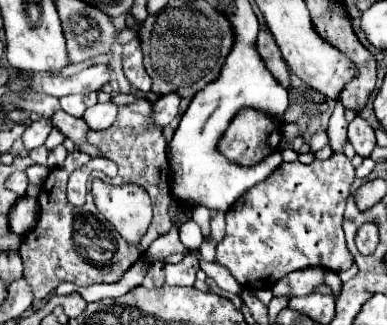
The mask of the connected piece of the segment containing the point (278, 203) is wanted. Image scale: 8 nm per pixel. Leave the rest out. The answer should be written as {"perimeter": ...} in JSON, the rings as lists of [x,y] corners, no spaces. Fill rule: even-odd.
{"perimeter":[[[342,151],[332,153],[326,161],[312,161],[310,165],[302,165],[300,161],[282,163],[268,181],[254,185],[244,197],[240,197],[240,201],[236,201],[236,205],[232,205],[232,209],[228,209],[226,235],[216,245],[218,263],[224,265],[246,289],[270,289],[280,277],[306,267],[318,265],[336,273],[352,267],[354,257],[346,247],[342,231],[342,215],[352,181],[354,167]]]}

